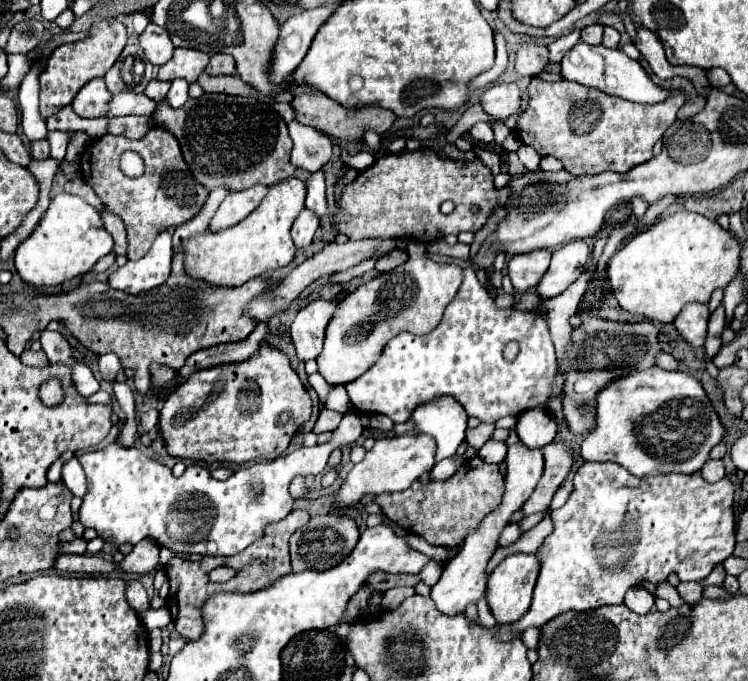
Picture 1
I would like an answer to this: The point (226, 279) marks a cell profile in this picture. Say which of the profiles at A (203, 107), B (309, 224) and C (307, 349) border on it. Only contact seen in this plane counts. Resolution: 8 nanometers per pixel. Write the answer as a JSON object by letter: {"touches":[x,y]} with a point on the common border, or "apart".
{"A":{"touches":[281,181]},"B":{"touches":[291,227]},"C":"apart"}

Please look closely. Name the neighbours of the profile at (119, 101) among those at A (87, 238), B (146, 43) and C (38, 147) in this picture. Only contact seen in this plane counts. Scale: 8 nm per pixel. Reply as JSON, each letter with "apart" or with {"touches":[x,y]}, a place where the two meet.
{"A":"apart","B":"apart","C":"apart"}

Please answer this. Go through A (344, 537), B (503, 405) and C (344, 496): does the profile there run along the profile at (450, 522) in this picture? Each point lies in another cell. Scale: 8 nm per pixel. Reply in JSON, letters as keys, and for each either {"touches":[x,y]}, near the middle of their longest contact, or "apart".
{"A":"apart","B":"apart","C":{"touches":[388,491]}}

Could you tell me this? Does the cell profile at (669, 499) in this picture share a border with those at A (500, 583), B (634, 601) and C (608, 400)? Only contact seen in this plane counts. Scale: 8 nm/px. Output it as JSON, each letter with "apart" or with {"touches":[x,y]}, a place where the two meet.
{"A":{"touches":[533,589]},"B":{"touches":[627,592]},"C":{"touches":[645,475]}}

